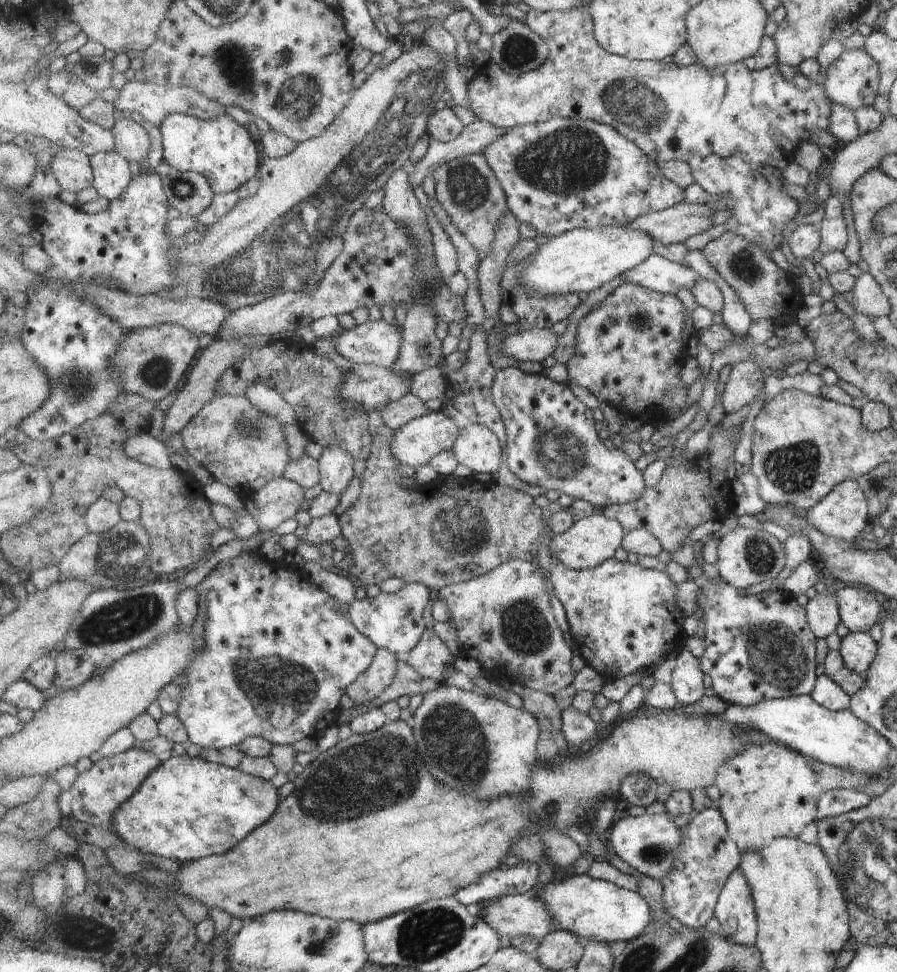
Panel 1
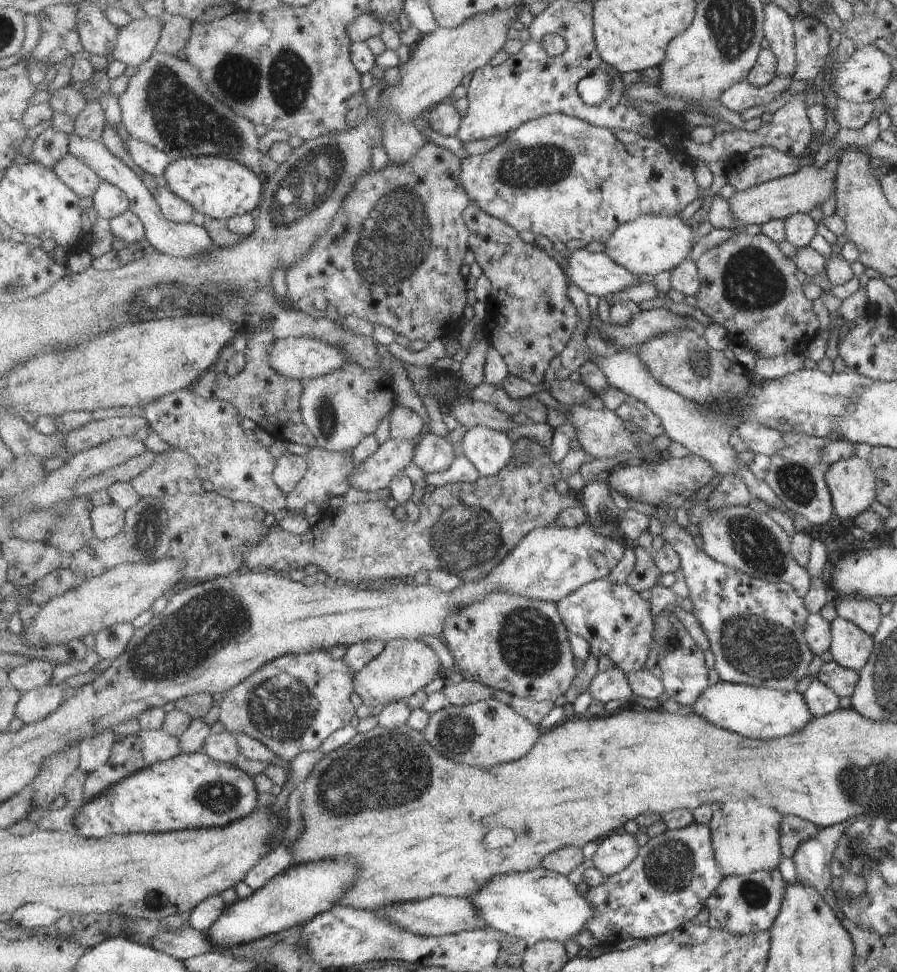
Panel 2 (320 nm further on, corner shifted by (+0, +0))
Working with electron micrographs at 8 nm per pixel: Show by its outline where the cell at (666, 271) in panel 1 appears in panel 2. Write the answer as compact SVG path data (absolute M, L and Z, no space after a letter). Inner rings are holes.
M577 249L565 258L566 263L564 273L567 275L568 282L580 287L588 296L595 294L599 299L607 294L615 294L637 284L637 275L633 274L628 268L617 264L617 261L610 259L604 253L593 253L586 249Z

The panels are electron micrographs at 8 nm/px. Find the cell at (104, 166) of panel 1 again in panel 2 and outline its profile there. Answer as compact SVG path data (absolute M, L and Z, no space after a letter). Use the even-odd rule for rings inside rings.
M102 181L93 202L98 216L108 221L127 213L131 207L131 202L125 192L109 181Z

